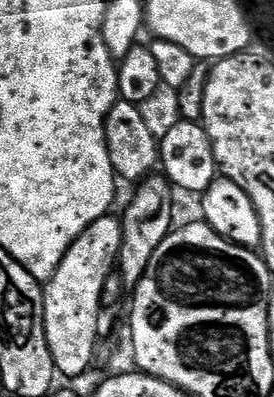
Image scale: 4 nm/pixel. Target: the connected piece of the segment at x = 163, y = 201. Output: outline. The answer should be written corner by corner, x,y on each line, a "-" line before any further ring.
151,174
134,189
134,197
126,204
126,213
121,213
122,245
116,265
117,275
122,277
122,287
133,290
144,278
148,270
148,262
152,262
152,254
160,250
160,242
175,227
174,195
175,189
162,174

